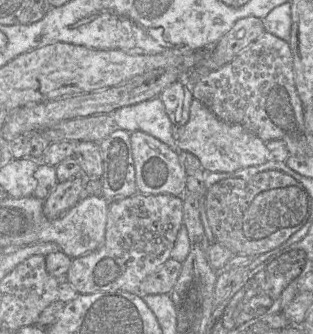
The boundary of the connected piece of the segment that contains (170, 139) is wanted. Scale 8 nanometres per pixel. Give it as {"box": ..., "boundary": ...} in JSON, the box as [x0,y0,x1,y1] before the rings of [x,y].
{"box":[111,97,180,151],"boundary":[[[160,97],[119,108],[111,115],[119,129],[128,132],[142,131],[173,150],[180,151],[177,145],[178,128],[171,122]]]}

